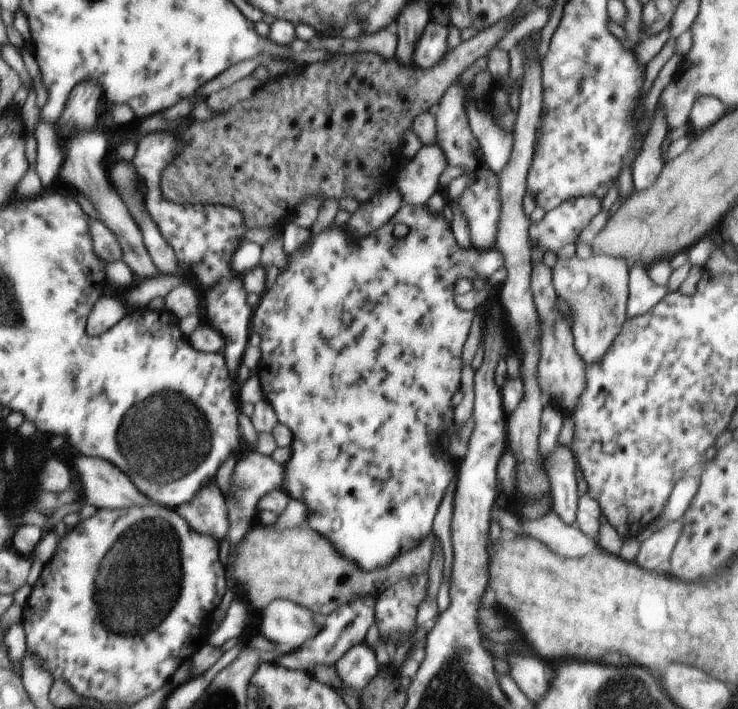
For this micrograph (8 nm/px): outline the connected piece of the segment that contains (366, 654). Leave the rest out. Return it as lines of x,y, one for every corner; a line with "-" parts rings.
366,640
361,645
352,646
348,653
335,663
336,674
348,690
359,693
376,677
380,667
375,651

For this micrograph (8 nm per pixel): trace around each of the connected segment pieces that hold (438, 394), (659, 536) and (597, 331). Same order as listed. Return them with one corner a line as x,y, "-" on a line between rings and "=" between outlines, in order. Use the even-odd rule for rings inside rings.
426,205
403,206
380,228
364,238
354,238
343,226
339,228
324,228
320,234
310,237
310,232
300,232
300,240
296,252
289,252
290,268
280,274
276,286
267,292
264,302
260,304
256,312
256,326
254,330
262,334
264,338
264,360
260,364
260,378
264,382
264,390
268,400
272,402
281,423
289,427
294,436
294,444
291,447
293,457
287,464
288,476
286,476
285,489
296,500
304,502
308,507
308,519
306,524
312,526
312,530
318,530
324,534
338,550
344,554
344,558
358,562
358,566
364,566
364,570
376,570
384,568
390,562
396,560
398,554
410,552
424,542
428,532
432,532
432,522
436,516
436,510
440,506
440,500
444,498
446,488
450,486
456,468
454,464
444,458
444,448
438,444
442,432
446,432
452,426
454,410
452,410
452,396
458,392
460,382
460,352
464,348
464,342
468,338
470,326
474,322
475,310
460,310
454,304
454,284
458,278
472,280
487,280
494,272
504,266
504,254
498,250
472,250
462,248
456,244
454,234
450,230
450,224
444,220
442,214
432,214
-
396,224
406,224
410,232
404,238
396,238
393,230
-
262,320
270,320
266,326
262,326
=
682,519
670,522
668,526
662,528
662,532
656,532
648,540
641,542
640,552
634,562
646,570
656,572
660,564
670,561
680,534
682,534
=
596,254
590,258
575,255
568,260
558,259
551,270
555,290
572,308
571,331
576,351
586,366
594,362
600,364
600,358
612,348
612,342
627,320
630,268
626,260
608,254

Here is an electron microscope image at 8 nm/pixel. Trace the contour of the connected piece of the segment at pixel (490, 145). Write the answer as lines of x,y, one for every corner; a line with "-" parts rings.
474,102
467,103
466,108
471,130
482,148
485,163
493,172
500,174
510,160
513,132
506,132
495,125
492,116
485,110
478,110

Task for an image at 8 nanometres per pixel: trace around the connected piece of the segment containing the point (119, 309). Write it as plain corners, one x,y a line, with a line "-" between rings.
107,295
98,300
98,304
94,306
90,318
88,318
88,334
90,336
100,336
104,332
108,332
110,328
114,328
116,324
120,324
126,316
126,304
123,298
117,295

